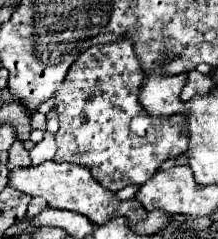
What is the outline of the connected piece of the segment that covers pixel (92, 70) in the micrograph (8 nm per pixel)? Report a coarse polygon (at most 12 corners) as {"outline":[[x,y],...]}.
{"outline":[[128,39],[92,45],[54,93],[54,161],[116,193],[188,147],[150,117]]}

